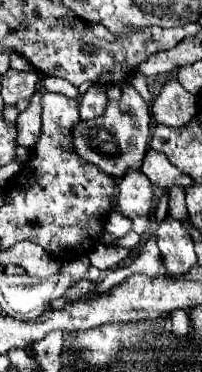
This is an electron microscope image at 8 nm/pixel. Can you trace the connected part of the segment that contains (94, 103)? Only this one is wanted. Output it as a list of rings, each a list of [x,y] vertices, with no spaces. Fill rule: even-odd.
[[[94,84],[88,88],[88,92],[80,98],[80,118],[84,120],[90,120],[90,118],[96,118],[100,114],[104,114],[104,108],[106,108],[106,88],[100,86],[100,84]]]

